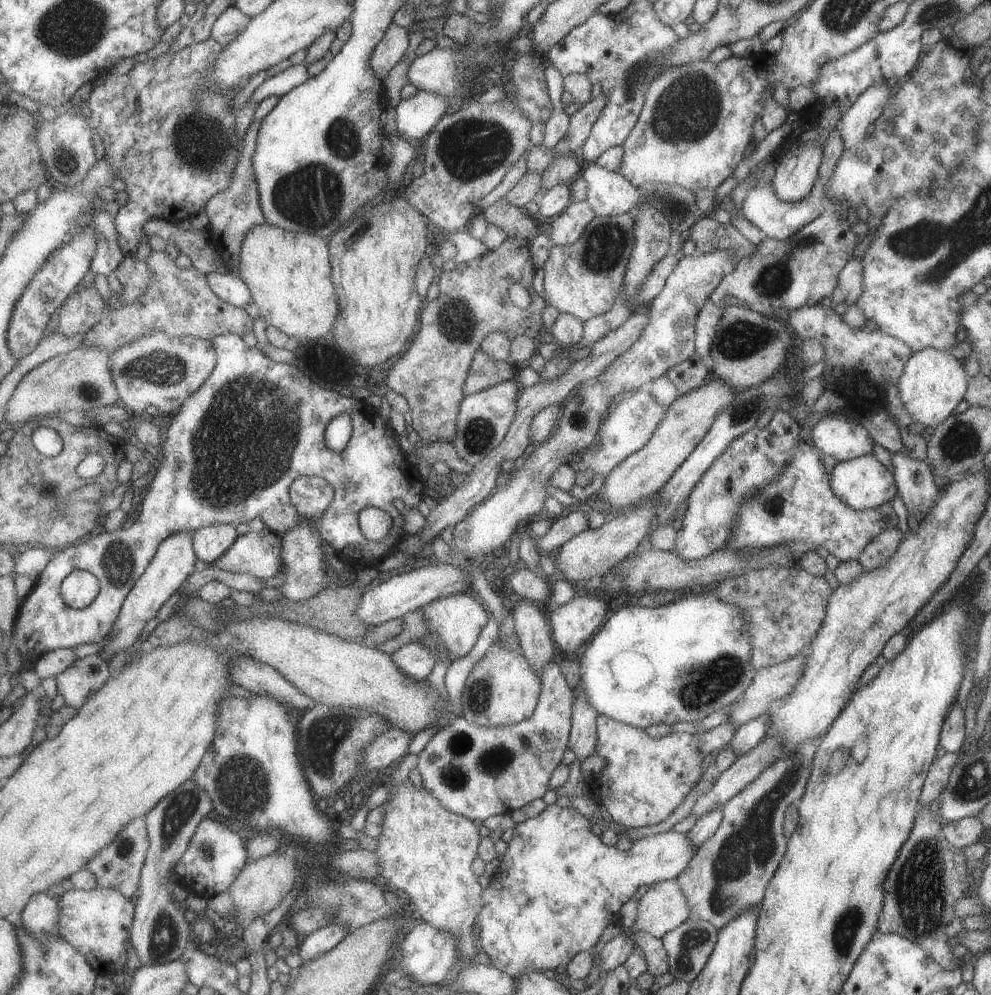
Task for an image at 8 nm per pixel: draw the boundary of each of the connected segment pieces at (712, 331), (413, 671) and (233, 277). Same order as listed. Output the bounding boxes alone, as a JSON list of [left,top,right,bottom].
[[695,299,723,362],[393,642,438,681],[208,272,255,307]]

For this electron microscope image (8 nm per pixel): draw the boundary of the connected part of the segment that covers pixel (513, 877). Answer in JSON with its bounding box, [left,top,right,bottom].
[477,804,697,978]

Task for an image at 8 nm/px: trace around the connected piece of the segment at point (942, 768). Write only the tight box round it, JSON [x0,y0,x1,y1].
[920,753,960,805]

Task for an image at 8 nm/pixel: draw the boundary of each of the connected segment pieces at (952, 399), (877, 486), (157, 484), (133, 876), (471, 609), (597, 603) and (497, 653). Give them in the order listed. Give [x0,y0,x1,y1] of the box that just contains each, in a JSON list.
[[897,347,969,427],[830,453,898,511],[12,333,428,671],[87,817,151,901],[421,593,494,658],[551,594,606,655],[462,642,542,727]]

